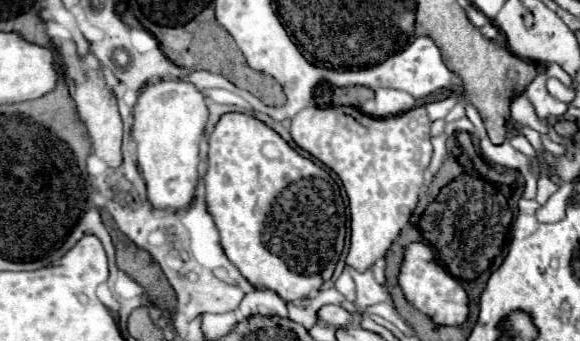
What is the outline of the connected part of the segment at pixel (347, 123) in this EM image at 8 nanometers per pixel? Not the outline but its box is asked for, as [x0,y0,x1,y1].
[291,106,431,272]

